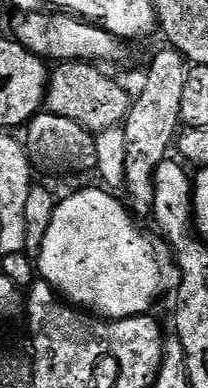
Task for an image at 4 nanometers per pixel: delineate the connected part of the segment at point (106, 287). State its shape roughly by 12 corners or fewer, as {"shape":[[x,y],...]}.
{"shape":[[111,191],[57,203],[39,275],[97,318],[151,313],[164,268]]}

